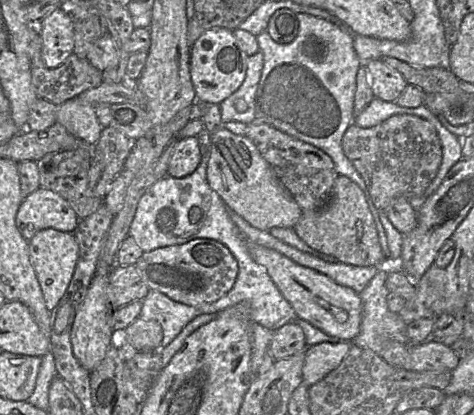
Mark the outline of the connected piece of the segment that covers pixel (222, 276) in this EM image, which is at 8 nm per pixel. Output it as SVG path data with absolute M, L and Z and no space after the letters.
M207 238L144 252L136 266L149 289L193 307L223 297L232 288L238 273L237 261L230 250L222 243Z

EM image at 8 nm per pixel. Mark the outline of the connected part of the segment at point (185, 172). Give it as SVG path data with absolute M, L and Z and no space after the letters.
M197 137L180 138L169 159L167 175L175 178L188 176L196 170L200 160Z

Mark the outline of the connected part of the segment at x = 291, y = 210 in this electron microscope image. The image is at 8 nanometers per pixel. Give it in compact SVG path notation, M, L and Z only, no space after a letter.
M224 127L213 131L210 141L207 182L224 203L259 230L269 231L275 227L293 228L303 212L279 182L254 143Z

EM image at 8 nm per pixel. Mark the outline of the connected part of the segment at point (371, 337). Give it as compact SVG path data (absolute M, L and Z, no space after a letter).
M378 269L368 285L359 293L362 301L362 320L358 335L351 341L352 344L364 349L372 350L380 354L388 340L396 340L400 343L408 343L406 337L407 323L398 313L391 312L387 305L389 290L386 287L388 271Z

